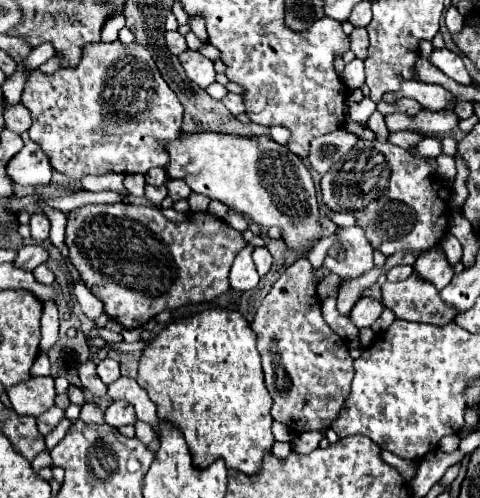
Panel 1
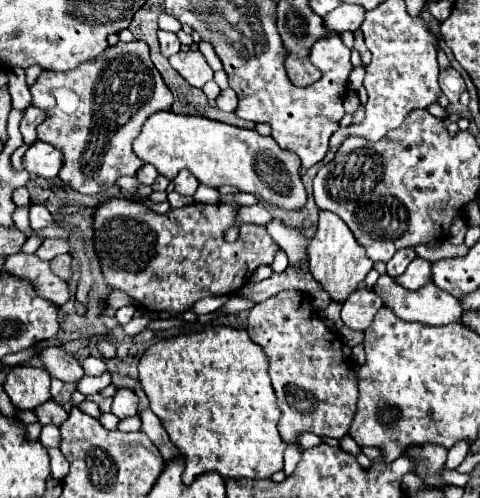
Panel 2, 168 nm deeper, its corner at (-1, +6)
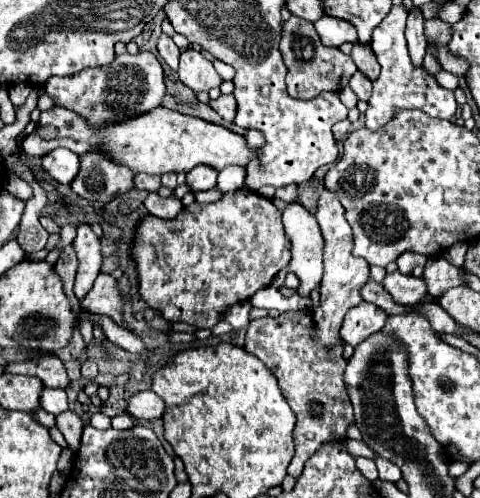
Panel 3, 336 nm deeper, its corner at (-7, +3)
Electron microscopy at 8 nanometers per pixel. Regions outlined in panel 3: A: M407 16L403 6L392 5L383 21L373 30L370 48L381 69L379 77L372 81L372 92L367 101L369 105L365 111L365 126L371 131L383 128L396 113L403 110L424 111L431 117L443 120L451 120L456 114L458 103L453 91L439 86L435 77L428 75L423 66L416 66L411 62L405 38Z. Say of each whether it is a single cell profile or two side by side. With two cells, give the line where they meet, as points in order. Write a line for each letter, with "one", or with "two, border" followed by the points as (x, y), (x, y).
A: one

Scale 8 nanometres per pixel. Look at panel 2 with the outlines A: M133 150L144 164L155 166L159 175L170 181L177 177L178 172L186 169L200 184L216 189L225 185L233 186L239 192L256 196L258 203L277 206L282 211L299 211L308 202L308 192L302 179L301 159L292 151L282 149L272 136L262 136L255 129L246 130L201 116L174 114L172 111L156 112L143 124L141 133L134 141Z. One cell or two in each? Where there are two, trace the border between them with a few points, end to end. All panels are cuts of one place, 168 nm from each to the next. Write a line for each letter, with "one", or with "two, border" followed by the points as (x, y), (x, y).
A: one

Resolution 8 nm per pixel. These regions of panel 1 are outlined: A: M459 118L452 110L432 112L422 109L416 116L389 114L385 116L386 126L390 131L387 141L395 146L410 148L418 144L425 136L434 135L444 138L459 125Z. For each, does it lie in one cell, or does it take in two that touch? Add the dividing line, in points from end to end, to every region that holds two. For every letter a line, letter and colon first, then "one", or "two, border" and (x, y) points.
A: two, border (390, 132), (398, 129), (408, 129), (417, 131), (424, 136)

